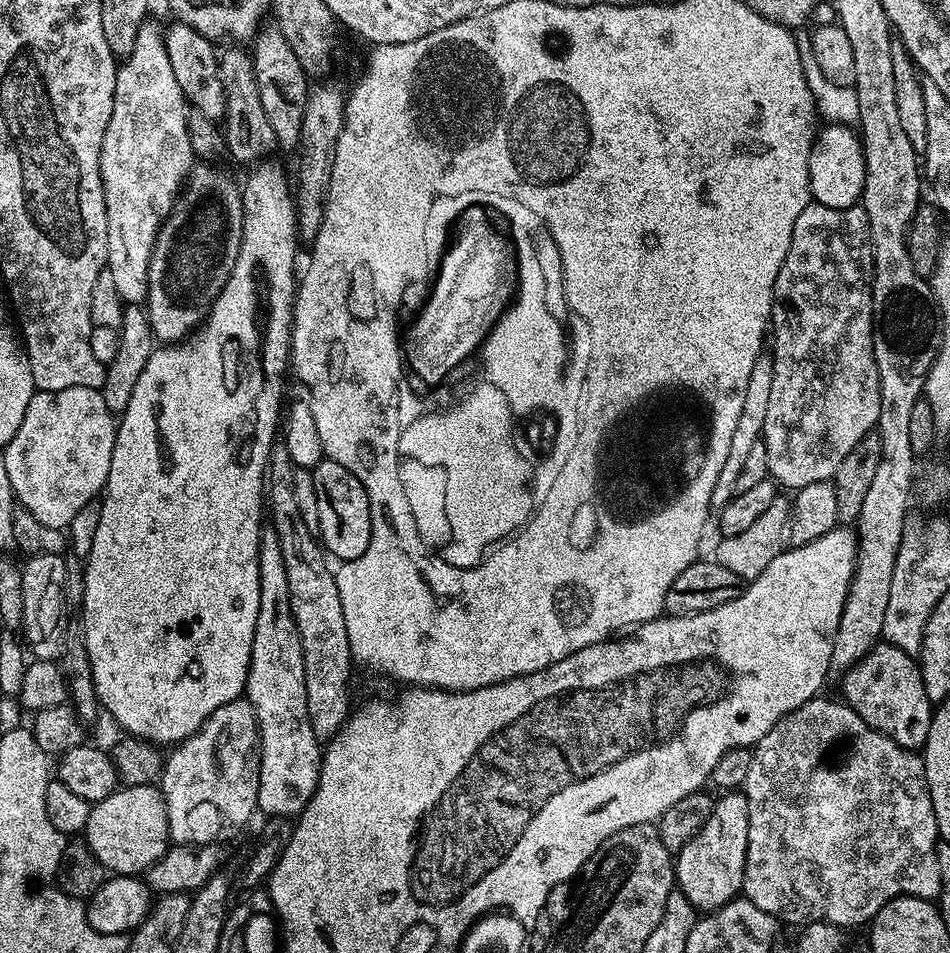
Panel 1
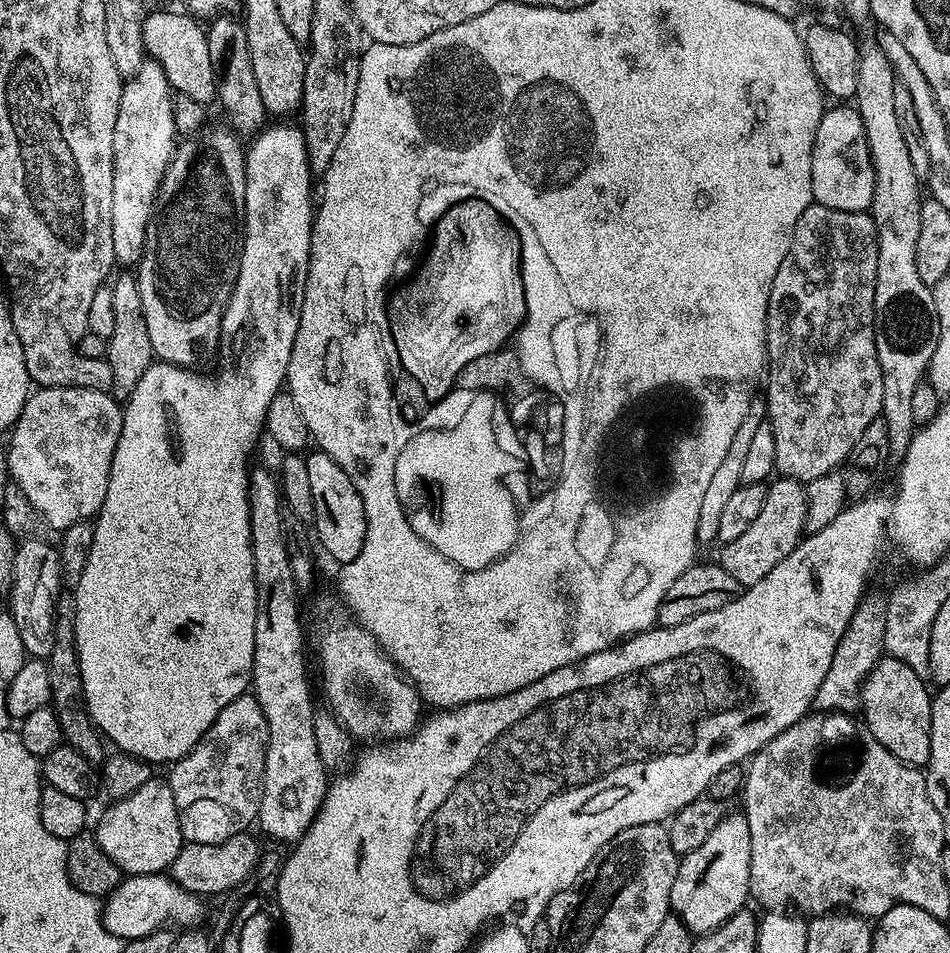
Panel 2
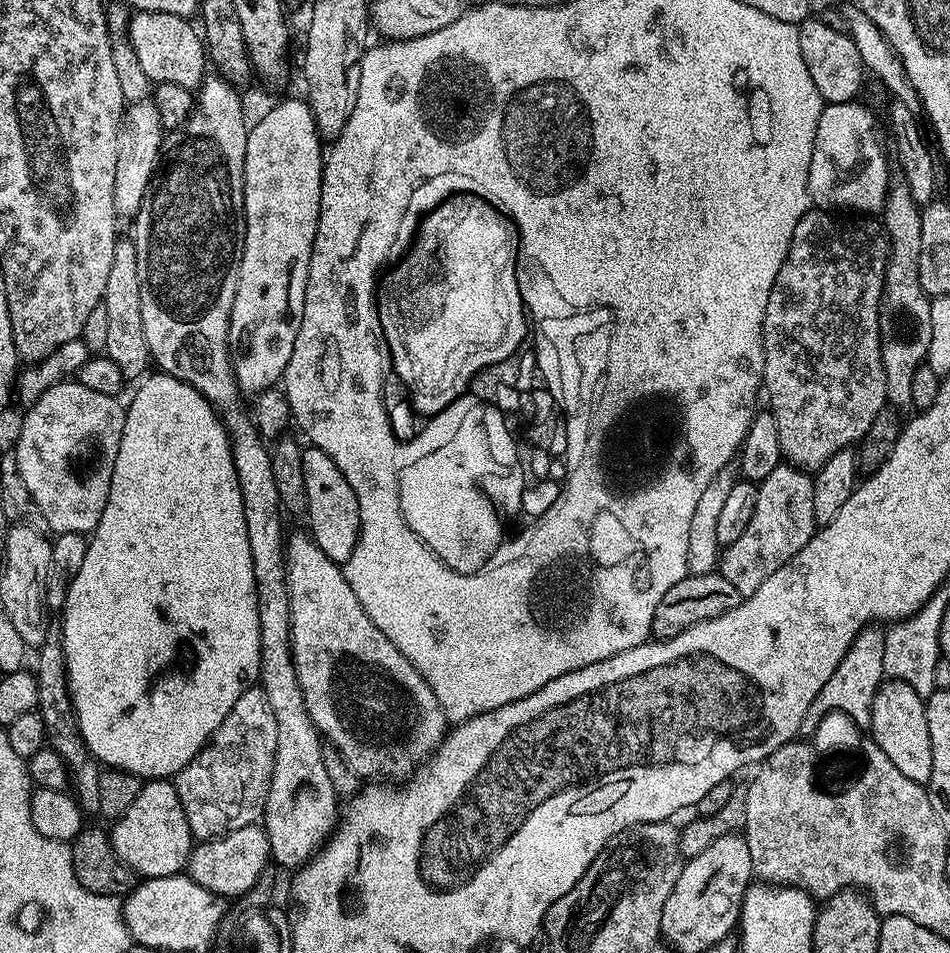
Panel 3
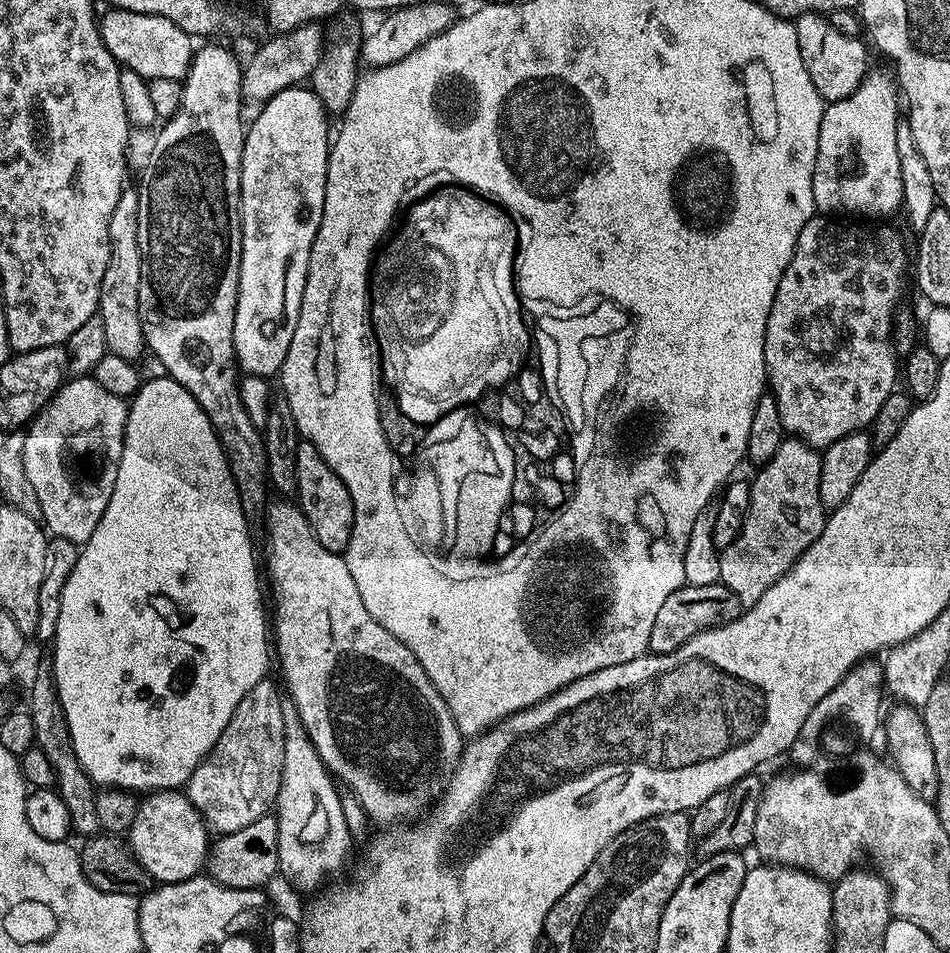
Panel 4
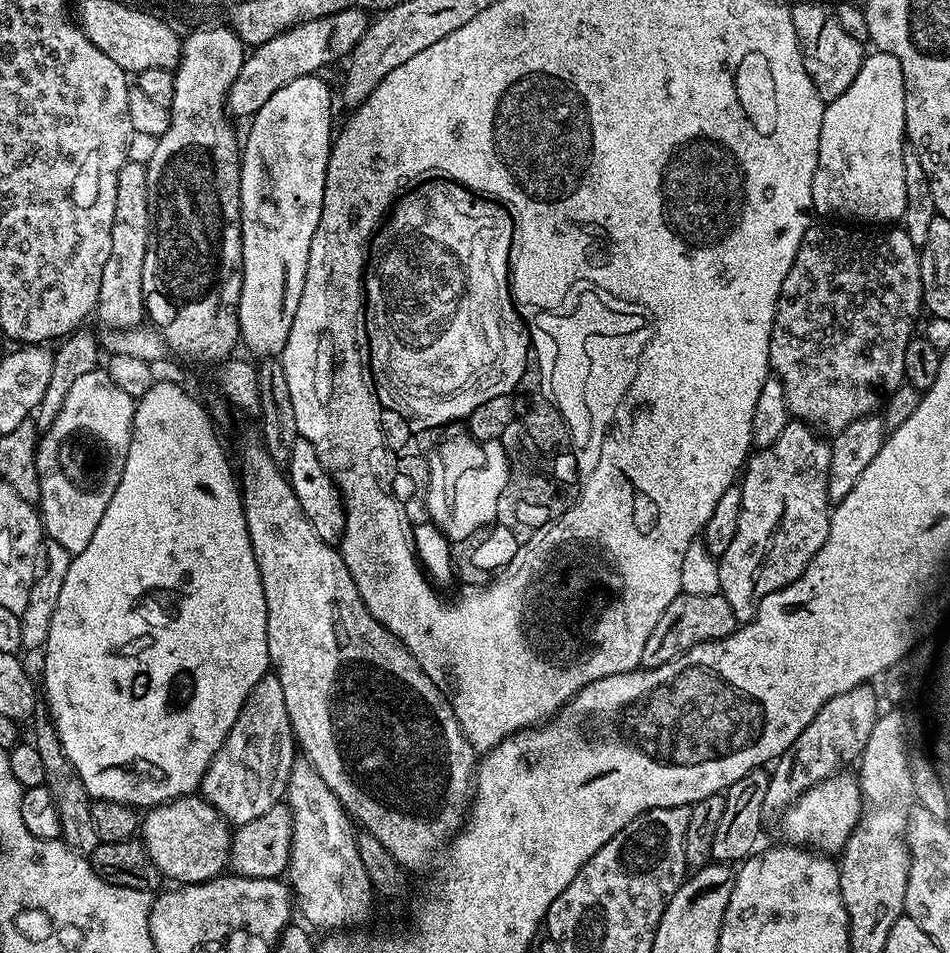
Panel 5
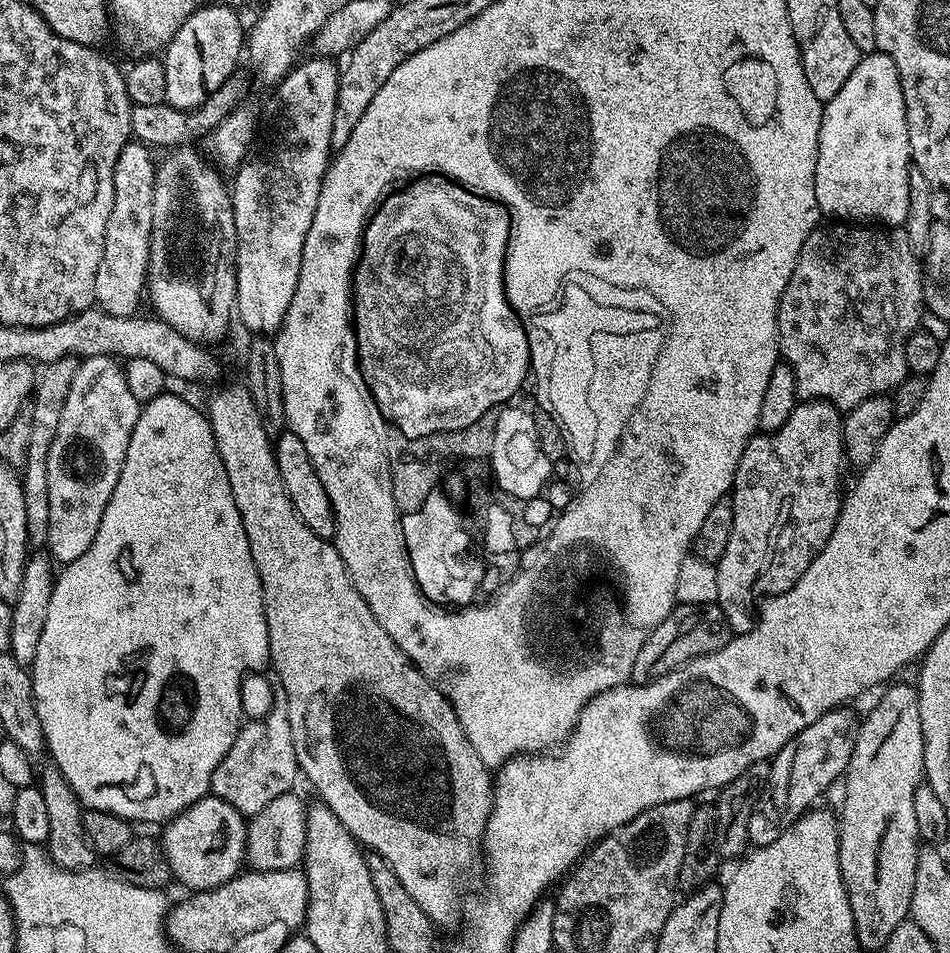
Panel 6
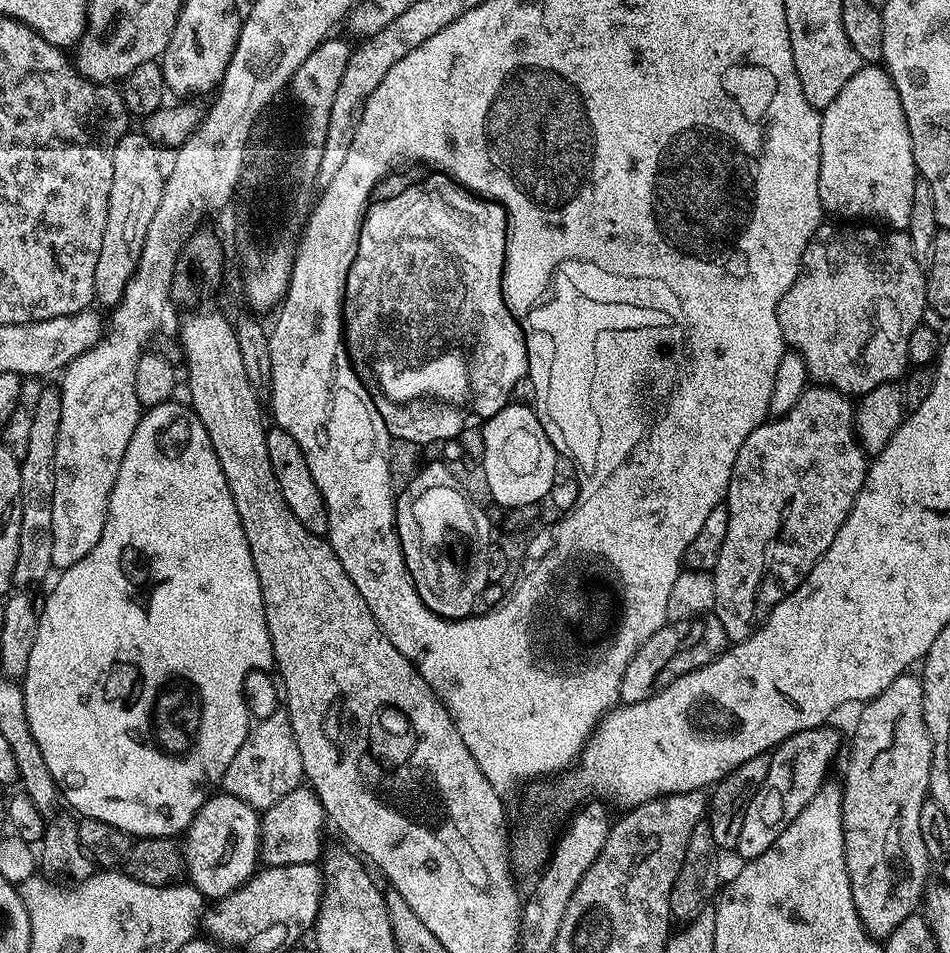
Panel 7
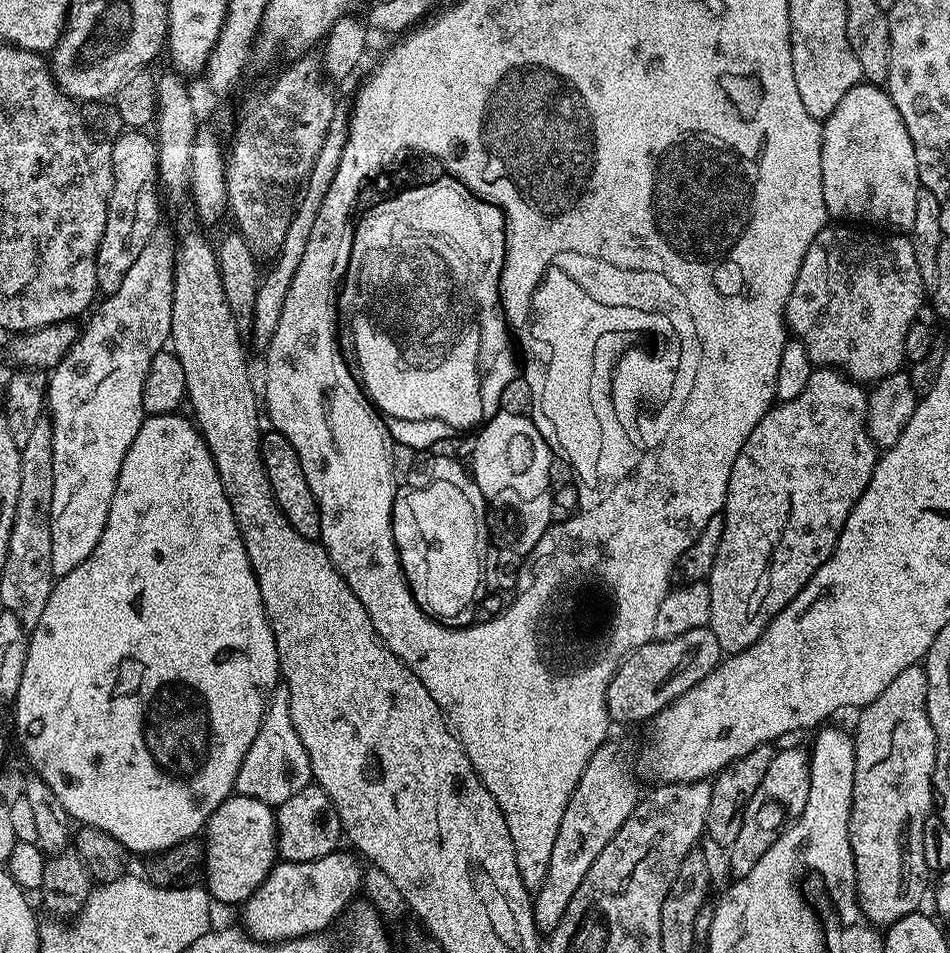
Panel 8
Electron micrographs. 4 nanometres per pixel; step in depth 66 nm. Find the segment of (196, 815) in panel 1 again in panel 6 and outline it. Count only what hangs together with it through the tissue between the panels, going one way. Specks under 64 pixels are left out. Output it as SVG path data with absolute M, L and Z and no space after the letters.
M269 675L268 684L277 704L268 712L265 720L249 719L240 729L230 748L230 754L222 758L218 770L214 770L211 795L230 802L240 812L255 814L261 812L278 794L286 794L297 787L298 765L294 754L294 738L290 730L288 704L283 700L282 682Z

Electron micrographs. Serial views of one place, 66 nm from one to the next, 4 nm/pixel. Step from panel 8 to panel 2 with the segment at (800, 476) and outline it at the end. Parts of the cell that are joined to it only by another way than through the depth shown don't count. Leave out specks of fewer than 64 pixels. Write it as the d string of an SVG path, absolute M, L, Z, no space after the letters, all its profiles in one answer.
M776 478L771 481L766 494L766 506L762 506L758 519L747 530L734 538L734 542L723 545L719 550L718 563L741 586L751 586L762 582L782 558L786 558L800 545L806 529L806 510L808 509L808 493L805 485L799 480Z

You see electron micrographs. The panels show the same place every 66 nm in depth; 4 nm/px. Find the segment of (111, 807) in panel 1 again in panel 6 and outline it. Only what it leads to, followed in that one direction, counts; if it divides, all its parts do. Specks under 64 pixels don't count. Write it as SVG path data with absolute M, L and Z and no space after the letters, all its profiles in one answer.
M209 794L194 802L162 828L164 853L173 877L196 892L210 892L235 879L246 864L248 825L245 813L222 798Z

